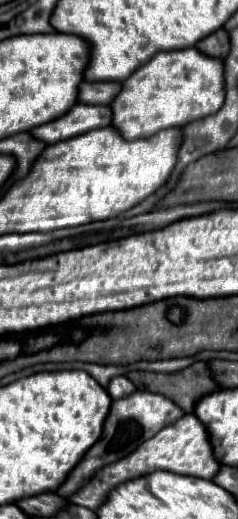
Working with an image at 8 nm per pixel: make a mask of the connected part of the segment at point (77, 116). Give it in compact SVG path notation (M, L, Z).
M76 104L64 118L56 118L56 122L48 122L44 126L38 126L30 134L36 134L44 138L48 144L56 144L60 140L68 140L74 136L80 136L88 130L108 126L110 124L110 110L102 106L90 106L90 104Z

